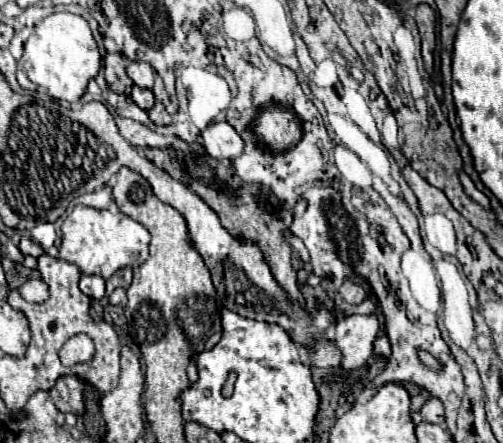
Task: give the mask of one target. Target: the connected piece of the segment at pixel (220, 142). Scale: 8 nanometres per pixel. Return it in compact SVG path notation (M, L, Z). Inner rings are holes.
M212 123L202 131L204 147L210 157L214 159L234 159L242 153L242 139L240 135L226 123Z

